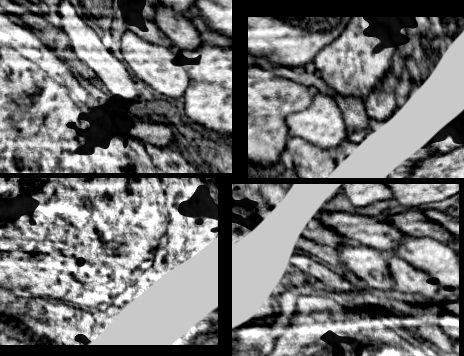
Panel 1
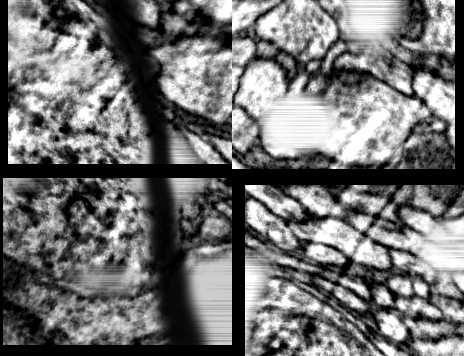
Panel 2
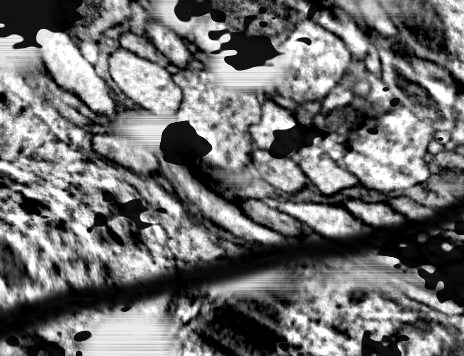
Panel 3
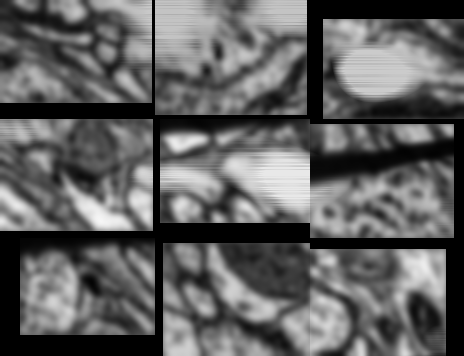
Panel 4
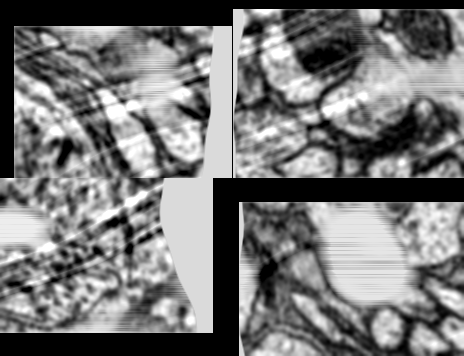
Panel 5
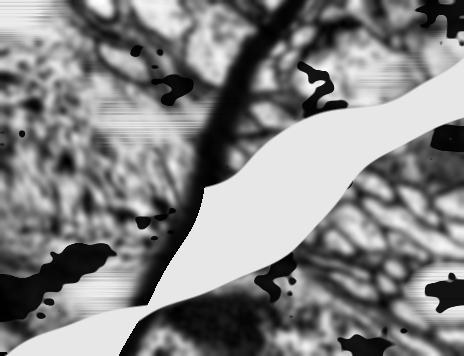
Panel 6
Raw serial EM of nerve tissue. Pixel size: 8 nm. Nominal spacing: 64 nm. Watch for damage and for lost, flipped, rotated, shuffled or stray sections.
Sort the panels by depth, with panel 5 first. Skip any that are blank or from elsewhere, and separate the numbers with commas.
5, 4, 1, 3, 6, 2

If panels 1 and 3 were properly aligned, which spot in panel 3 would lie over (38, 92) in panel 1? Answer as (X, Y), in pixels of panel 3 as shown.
(12, 124)

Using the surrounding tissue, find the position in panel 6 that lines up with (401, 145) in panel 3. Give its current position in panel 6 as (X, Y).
(353, 70)

